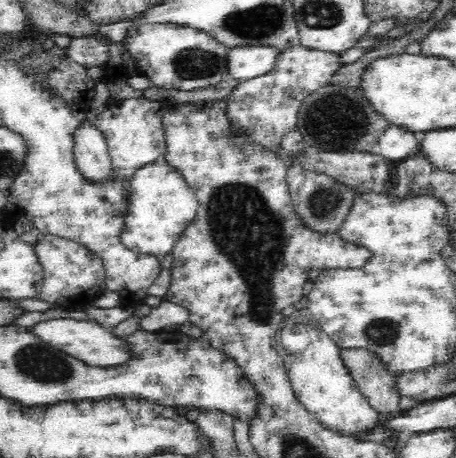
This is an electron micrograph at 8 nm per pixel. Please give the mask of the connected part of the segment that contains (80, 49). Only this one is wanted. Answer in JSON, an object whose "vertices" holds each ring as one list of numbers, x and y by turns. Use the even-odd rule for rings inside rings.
{"vertices":[[89,35,72,38,65,51,73,60,88,68,104,65,109,57,109,46,106,42]]}

